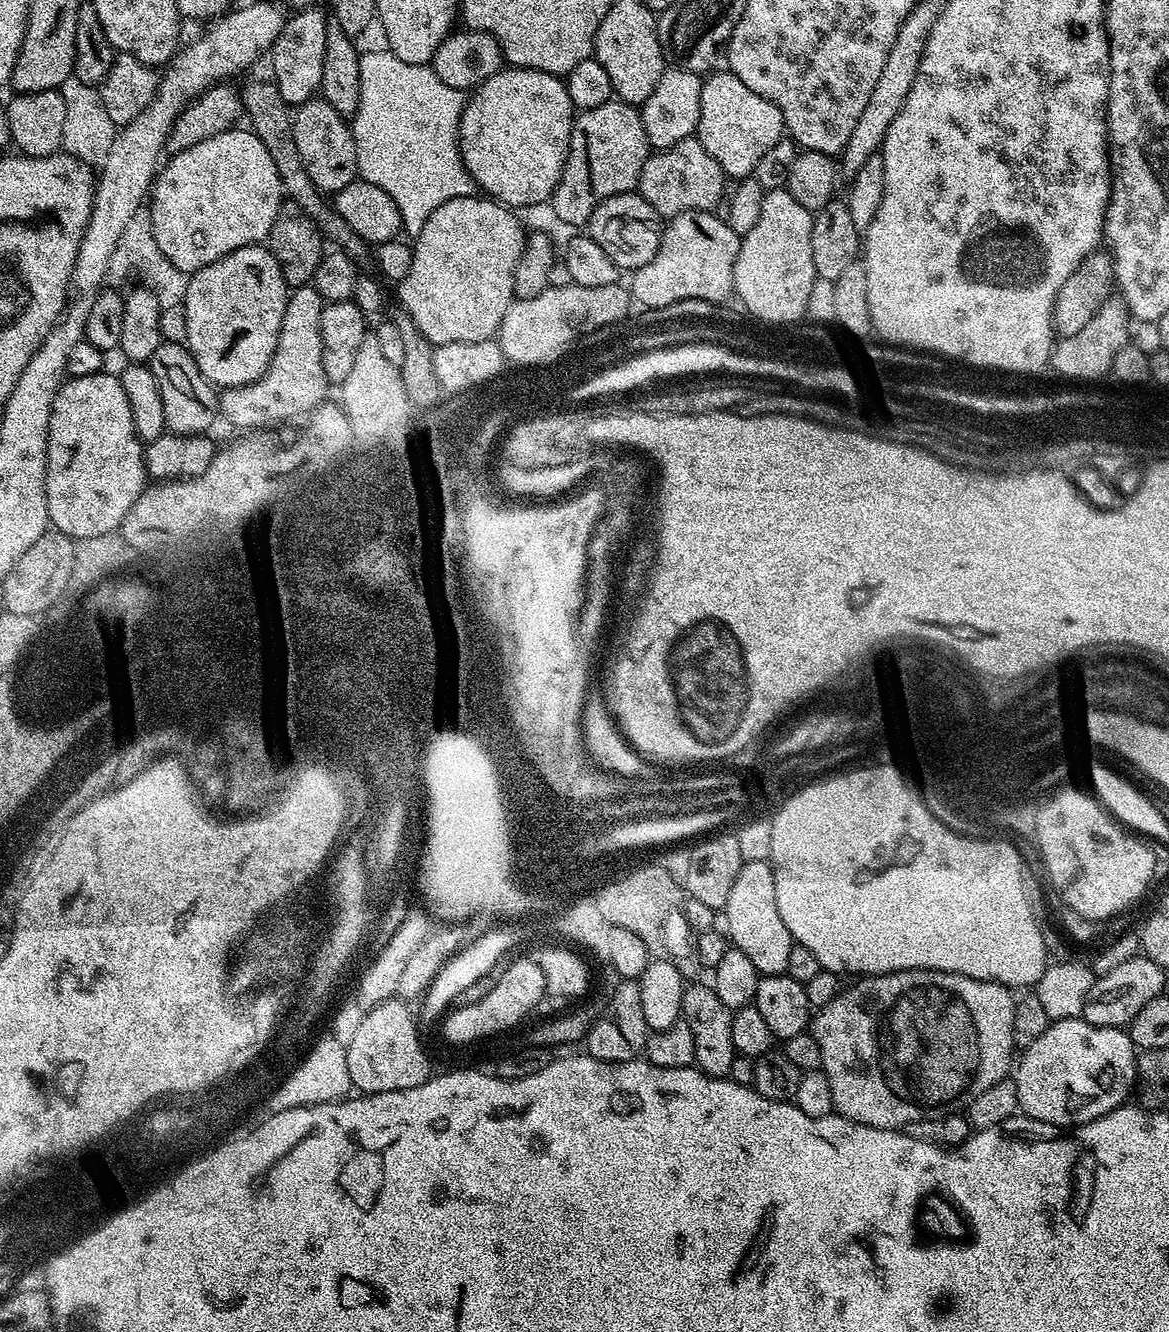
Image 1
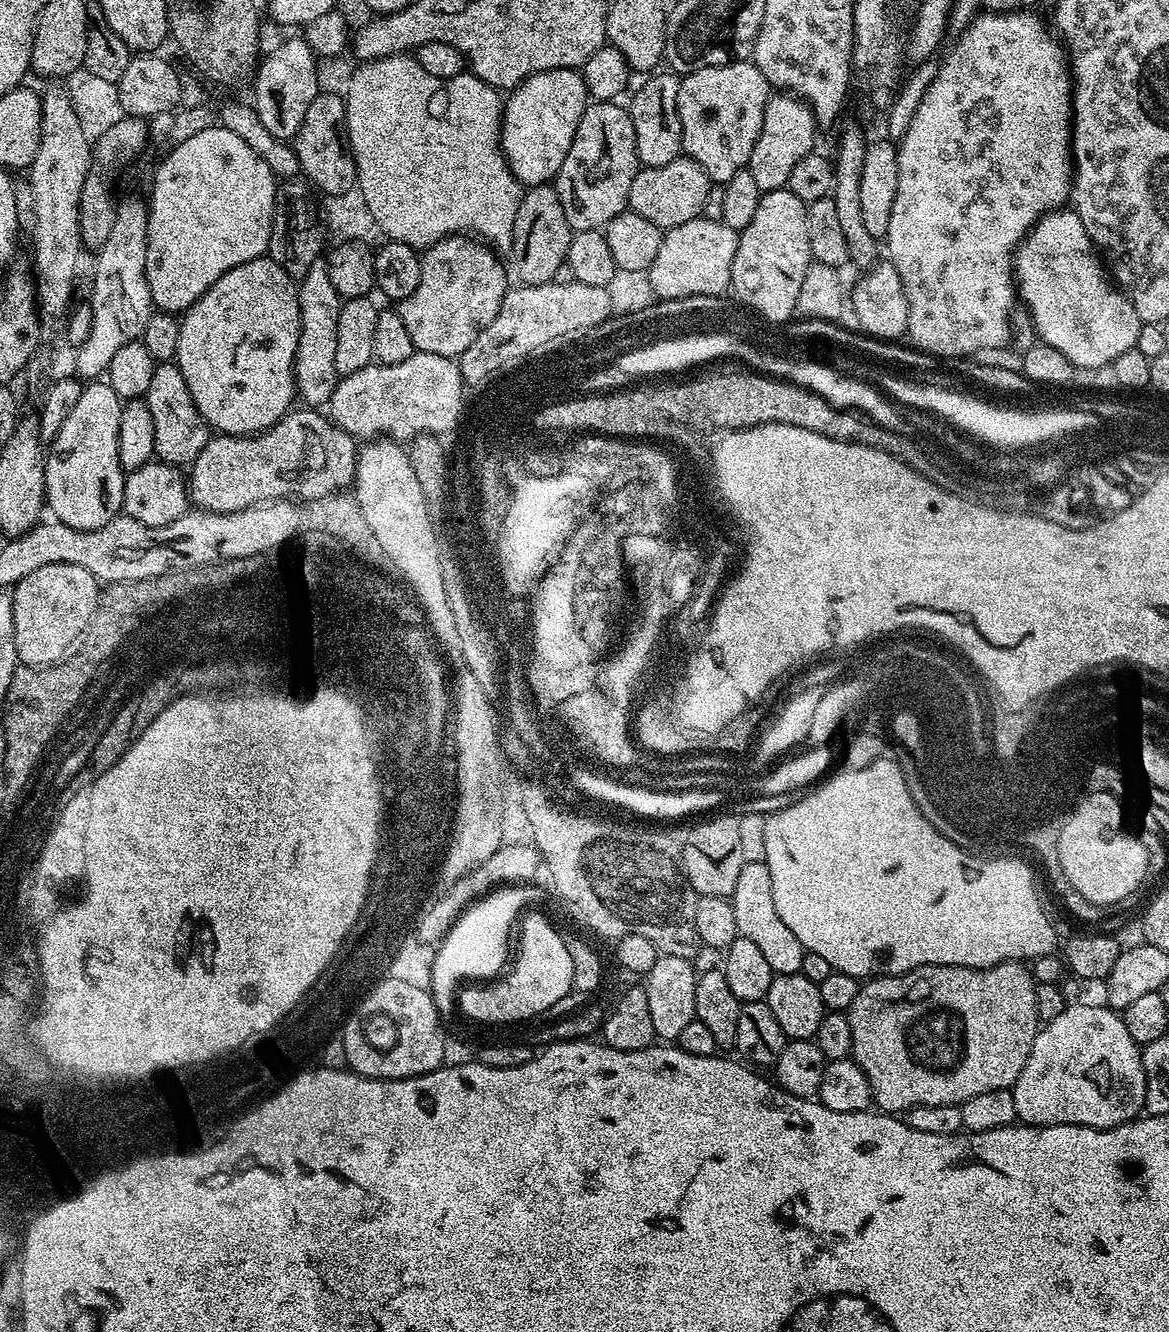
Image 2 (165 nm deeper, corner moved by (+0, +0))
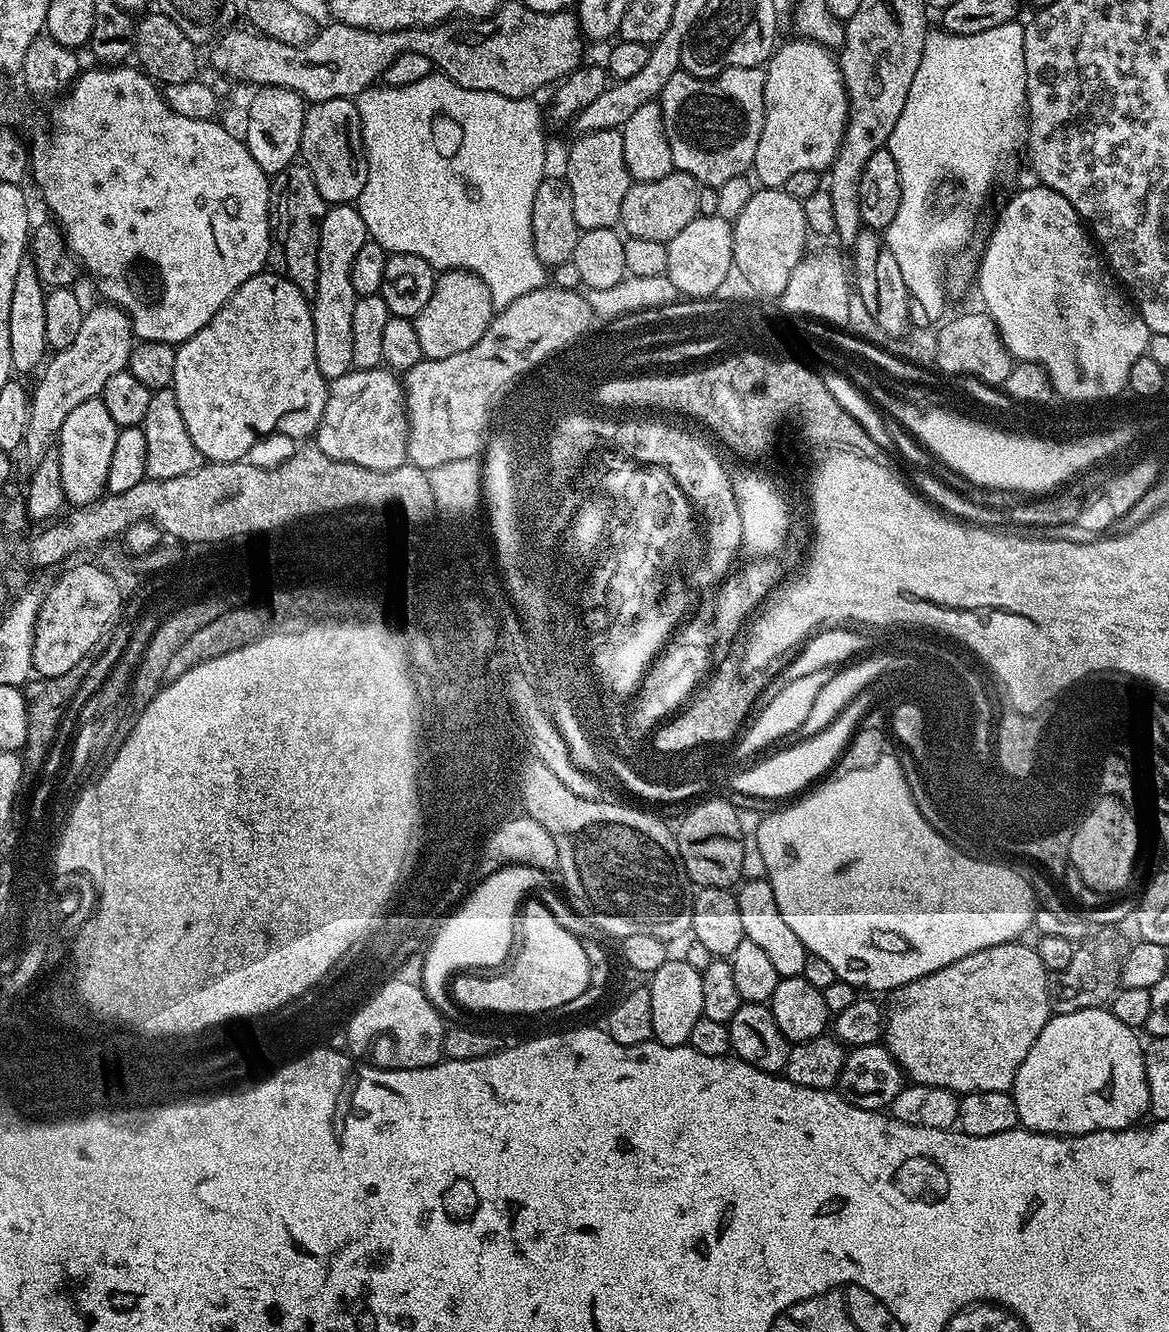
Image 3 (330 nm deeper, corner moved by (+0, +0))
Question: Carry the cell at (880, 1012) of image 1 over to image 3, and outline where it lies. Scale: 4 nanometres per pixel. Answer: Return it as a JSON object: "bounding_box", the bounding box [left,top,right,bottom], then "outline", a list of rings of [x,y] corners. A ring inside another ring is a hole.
{"bounding_box":[882,942,1053,1094],"outline":[[[1021,942],[966,954],[966,958],[958,958],[958,962],[942,966],[942,970],[934,970],[934,974],[906,982],[887,993],[882,1043],[900,1063],[900,1069],[911,1083],[942,1086],[957,1094],[1009,1091],[1018,1066],[1022,1066],[1022,1058],[1030,1054],[1030,1046],[1034,1046],[1038,1034],[1042,1034],[1042,1026],[1046,1026],[1048,1017],[1053,1015],[1048,1001],[1049,975],[1036,949]]]}

